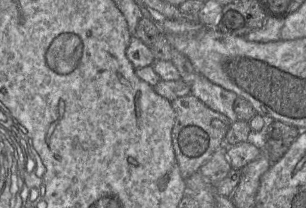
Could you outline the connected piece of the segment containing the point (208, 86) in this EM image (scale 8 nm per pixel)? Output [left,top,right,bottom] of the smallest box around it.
[191,73,238,121]

